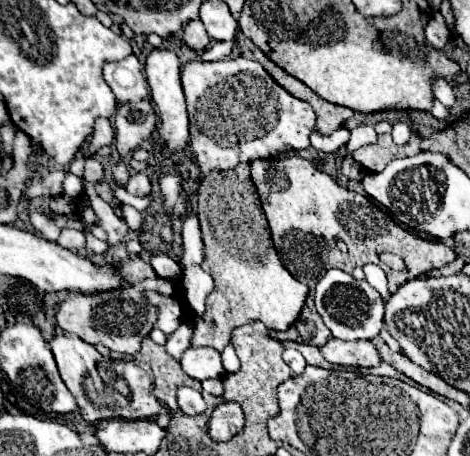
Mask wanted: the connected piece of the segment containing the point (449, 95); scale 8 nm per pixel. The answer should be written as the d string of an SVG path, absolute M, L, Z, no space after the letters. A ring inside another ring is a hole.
M436 76L434 82L432 82L432 92L434 96L446 106L450 108L454 104L454 92L452 92L452 86L448 84L448 80L444 76Z

